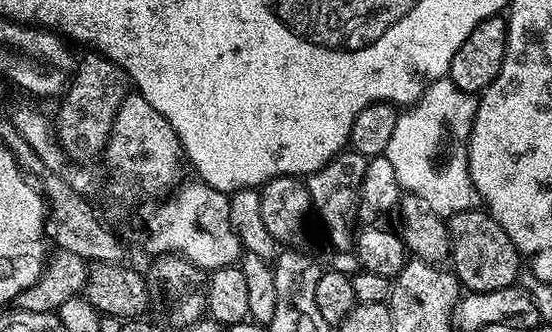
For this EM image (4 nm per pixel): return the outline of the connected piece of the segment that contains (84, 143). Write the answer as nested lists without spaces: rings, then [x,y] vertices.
[[[86,51],[83,57],[77,58],[72,80],[61,98],[62,106],[59,107],[58,114],[53,114],[52,117],[60,147],[70,156],[71,161],[90,163],[97,153],[98,156],[105,154],[114,120],[120,111],[120,103],[124,103],[126,94],[131,89],[129,75],[103,53]]]

